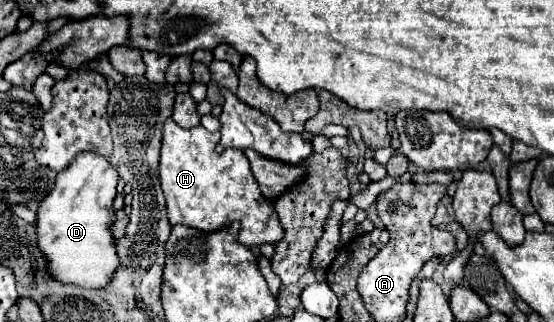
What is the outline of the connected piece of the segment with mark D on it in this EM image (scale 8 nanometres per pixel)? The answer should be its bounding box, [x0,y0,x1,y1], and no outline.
[36,154,120,288]

